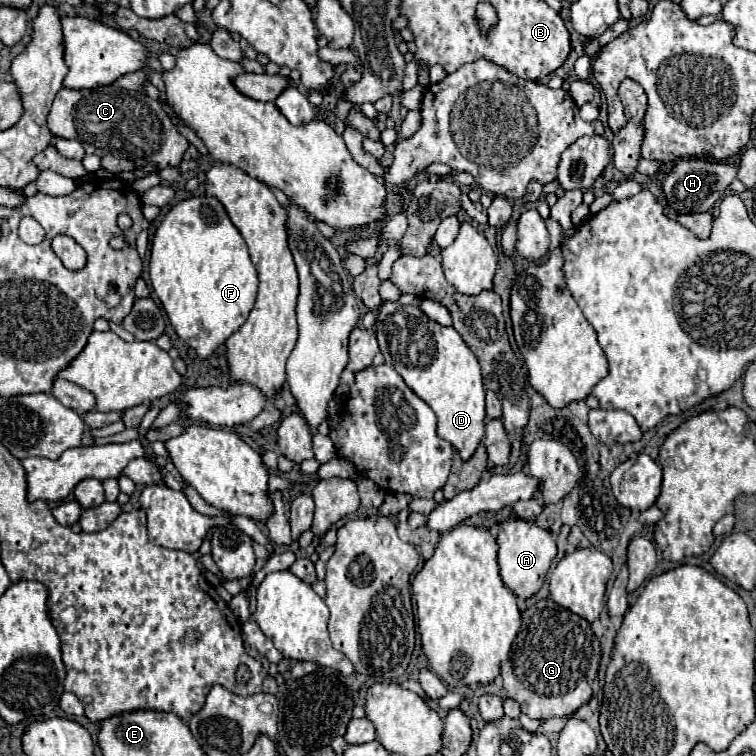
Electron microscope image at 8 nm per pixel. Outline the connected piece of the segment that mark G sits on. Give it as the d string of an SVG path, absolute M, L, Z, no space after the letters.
M544 598L522 612L522 626L512 644L510 658L500 666L502 688L508 698L516 700L522 712L534 720L572 716L592 696L586 670L594 656L594 632L590 624Z

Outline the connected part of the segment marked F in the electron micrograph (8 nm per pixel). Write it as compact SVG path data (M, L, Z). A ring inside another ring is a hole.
M194 196L172 206L162 218L150 248L150 282L160 298L168 320L178 338L196 350L198 358L210 358L246 320L254 308L258 276L248 256L248 248L236 226L230 222L224 206L206 196Z

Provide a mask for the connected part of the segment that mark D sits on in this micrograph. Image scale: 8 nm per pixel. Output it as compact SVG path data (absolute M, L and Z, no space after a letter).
M398 302L382 304L374 330L386 364L394 366L414 394L438 416L438 436L450 442L462 460L470 460L486 436L486 390L474 352L452 326L440 326L420 308Z

